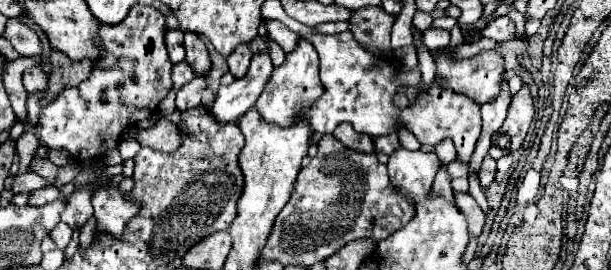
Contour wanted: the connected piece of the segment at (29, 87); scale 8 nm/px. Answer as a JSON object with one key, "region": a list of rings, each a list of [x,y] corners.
{"region":[[[39,66],[29,68],[29,70],[23,74],[23,84],[25,84],[25,90],[27,90],[29,94],[39,92],[39,90],[47,88],[47,74],[45,74]]]}

